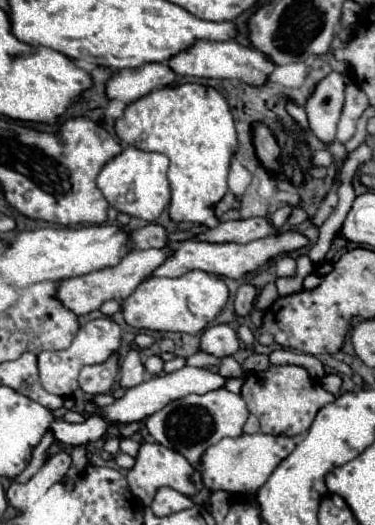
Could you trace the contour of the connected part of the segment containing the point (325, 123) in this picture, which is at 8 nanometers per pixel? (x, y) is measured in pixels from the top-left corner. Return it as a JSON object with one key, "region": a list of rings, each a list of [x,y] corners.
{"region":[[[336,71],[320,79],[306,101],[306,113],[312,133],[330,145],[336,141],[336,127],[344,107],[344,77]]]}

